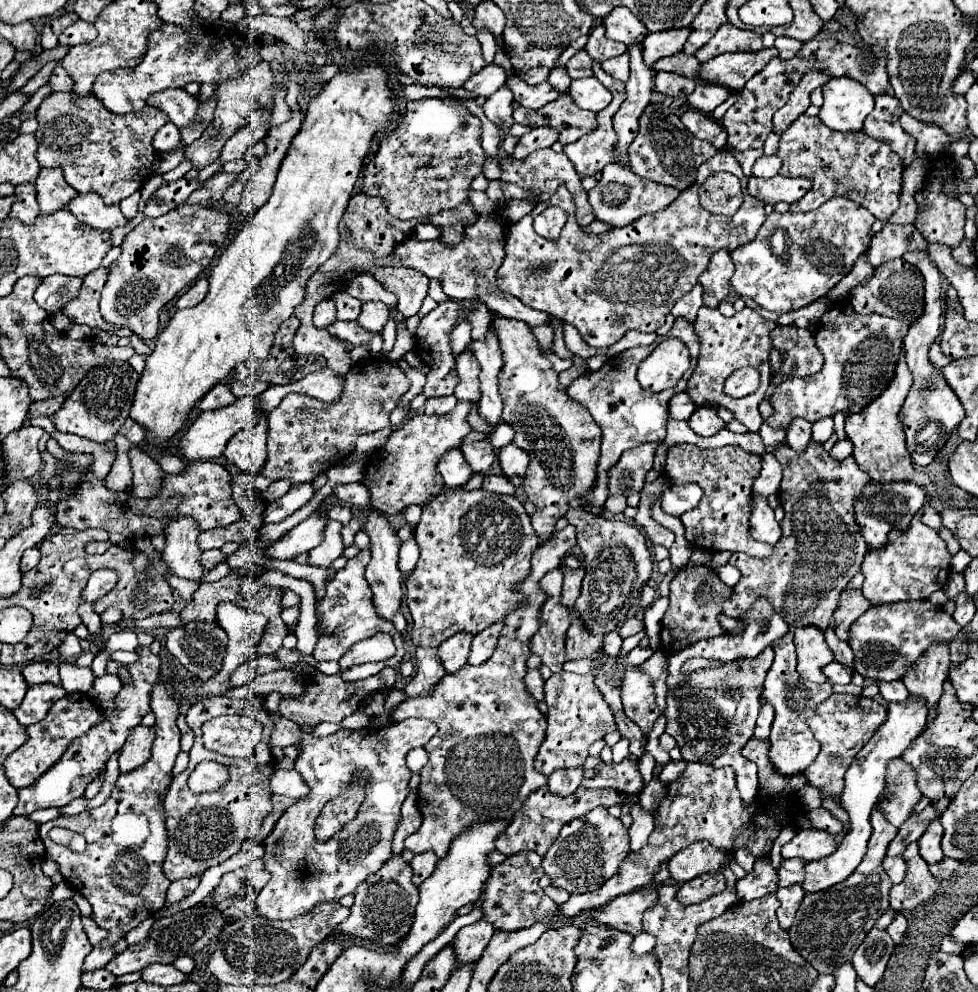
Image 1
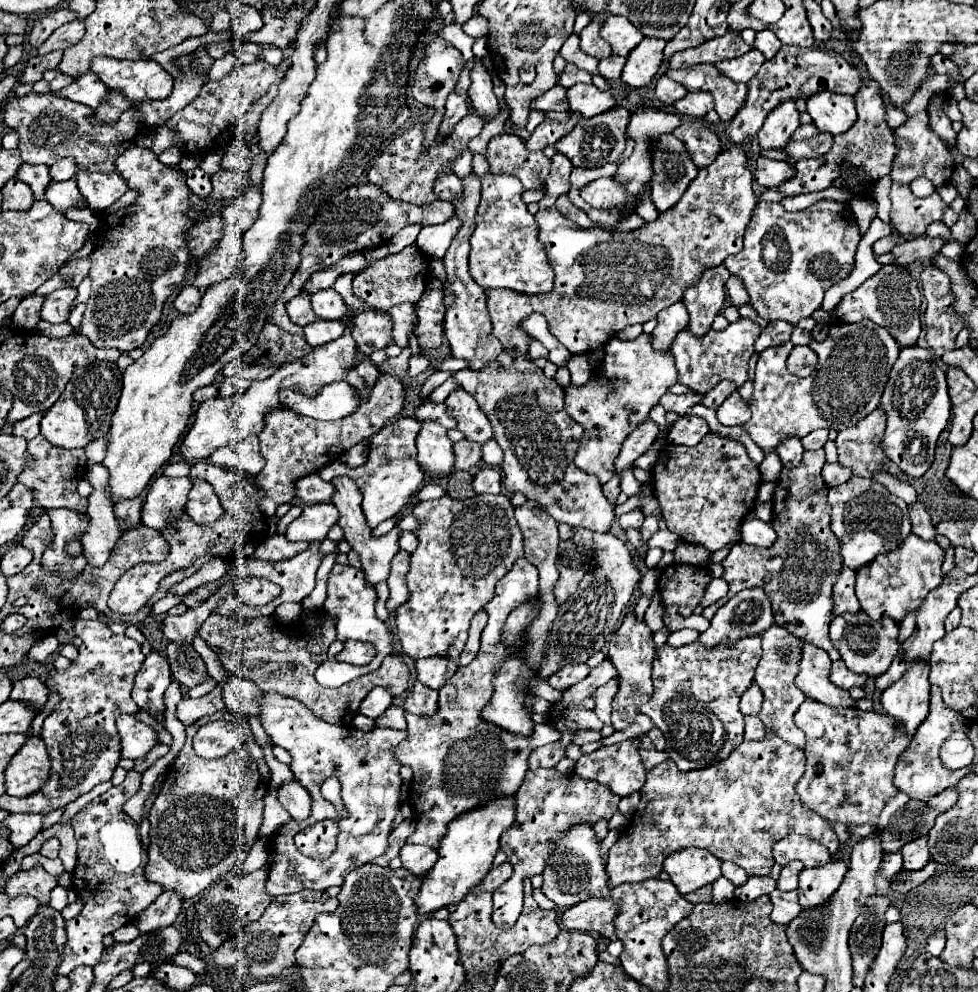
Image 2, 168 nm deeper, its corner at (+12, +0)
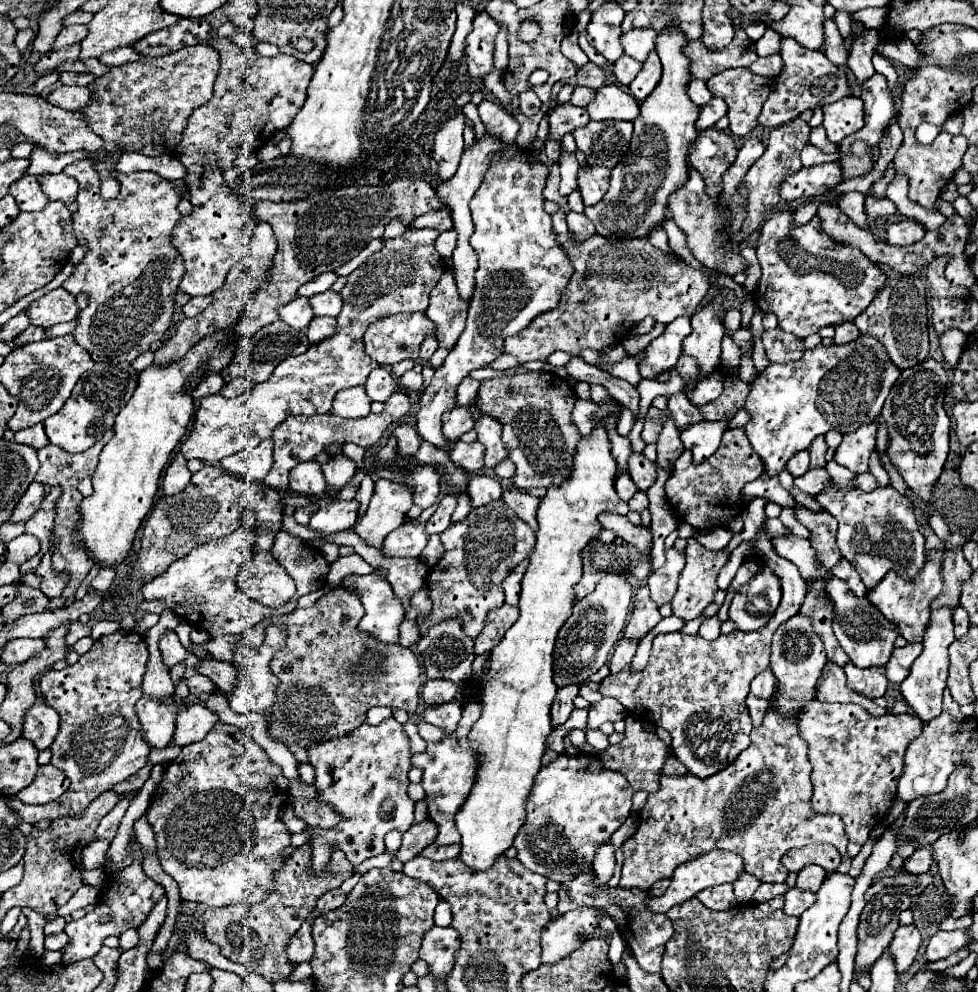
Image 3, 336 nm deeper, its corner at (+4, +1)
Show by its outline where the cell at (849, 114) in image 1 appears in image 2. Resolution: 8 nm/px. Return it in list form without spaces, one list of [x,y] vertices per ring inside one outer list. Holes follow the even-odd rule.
[[[820,92],[808,98],[808,114],[820,132],[828,132],[832,136],[842,134],[856,122],[854,98],[846,94]]]

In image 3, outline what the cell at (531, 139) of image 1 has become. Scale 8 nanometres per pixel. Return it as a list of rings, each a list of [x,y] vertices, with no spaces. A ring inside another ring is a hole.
[[[564,103],[558,109],[554,109],[548,119],[550,119],[550,133],[548,133],[550,141],[560,141],[566,133],[584,127],[590,121],[588,111],[584,107],[572,107],[570,103]]]

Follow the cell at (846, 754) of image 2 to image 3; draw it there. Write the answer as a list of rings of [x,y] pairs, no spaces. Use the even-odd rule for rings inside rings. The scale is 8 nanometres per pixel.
[[[812,699],[806,703],[802,715],[798,717],[800,737],[808,743],[808,759],[812,763],[812,809],[816,813],[836,813],[846,825],[846,835],[850,841],[864,845],[870,831],[884,821],[888,807],[896,799],[896,785],[904,771],[904,751],[922,731],[920,717],[912,713],[904,715],[882,715],[874,717],[860,705],[842,703],[822,703]]]

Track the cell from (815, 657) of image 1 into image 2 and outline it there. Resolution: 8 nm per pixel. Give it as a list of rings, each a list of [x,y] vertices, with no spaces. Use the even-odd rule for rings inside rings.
[[[804,642],[800,672],[796,676],[796,686],[812,700],[818,700],[828,706],[842,706],[852,708],[856,706],[856,700],[850,696],[848,690],[838,688],[828,678],[828,668],[832,660],[828,654],[820,648],[814,648],[812,644]]]

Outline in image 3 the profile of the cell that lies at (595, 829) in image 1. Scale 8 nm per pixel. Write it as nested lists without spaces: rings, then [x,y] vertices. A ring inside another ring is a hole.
[[[582,871],[574,879],[560,885],[558,897],[560,897],[558,907],[556,907],[558,913],[566,913],[566,911],[572,911],[572,909],[582,907],[582,905],[594,905],[594,907],[606,909],[608,915],[614,919],[616,927],[622,931],[622,937],[624,937],[630,953],[638,961],[638,965],[646,973],[660,973],[664,945],[674,935],[674,927],[672,927],[672,921],[666,913],[652,913],[646,909],[646,901],[650,899],[648,891],[596,885],[596,873],[594,871]]]

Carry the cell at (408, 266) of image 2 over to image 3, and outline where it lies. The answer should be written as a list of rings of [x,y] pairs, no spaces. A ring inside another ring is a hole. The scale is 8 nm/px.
[[[420,229],[420,231],[406,231],[404,235],[394,237],[394,239],[386,239],[386,243],[380,251],[370,255],[370,259],[364,265],[360,265],[356,271],[352,271],[348,275],[348,283],[340,291],[340,295],[344,299],[344,307],[342,307],[342,313],[336,317],[336,321],[338,321],[336,335],[332,339],[324,339],[324,343],[310,345],[310,349],[300,357],[284,359],[274,369],[272,379],[252,387],[252,391],[248,391],[240,397],[226,399],[222,395],[210,395],[208,399],[202,399],[200,409],[194,419],[194,427],[192,427],[188,439],[180,445],[180,453],[186,459],[200,459],[206,463],[218,463],[222,457],[228,457],[228,455],[242,451],[242,449],[252,449],[260,441],[268,439],[272,435],[274,427],[280,425],[288,415],[310,417],[310,415],[318,415],[318,413],[328,413],[332,399],[340,389],[364,385],[368,373],[372,369],[376,369],[378,363],[366,355],[364,343],[362,343],[362,333],[376,319],[382,319],[382,317],[388,317],[394,313],[426,311],[430,291],[440,281],[440,275],[444,271],[444,261],[438,255],[438,251],[434,249],[436,235],[438,235],[438,231]]]

